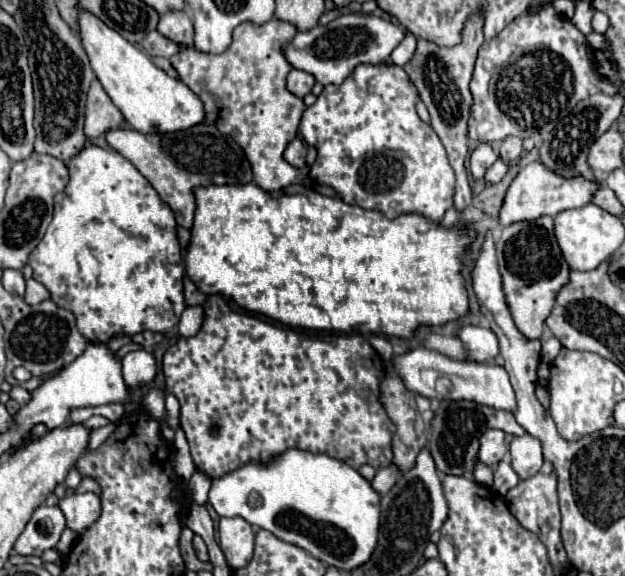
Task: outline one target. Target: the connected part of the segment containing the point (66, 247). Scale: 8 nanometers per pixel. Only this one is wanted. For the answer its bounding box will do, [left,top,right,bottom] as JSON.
[28,145,186,343]

